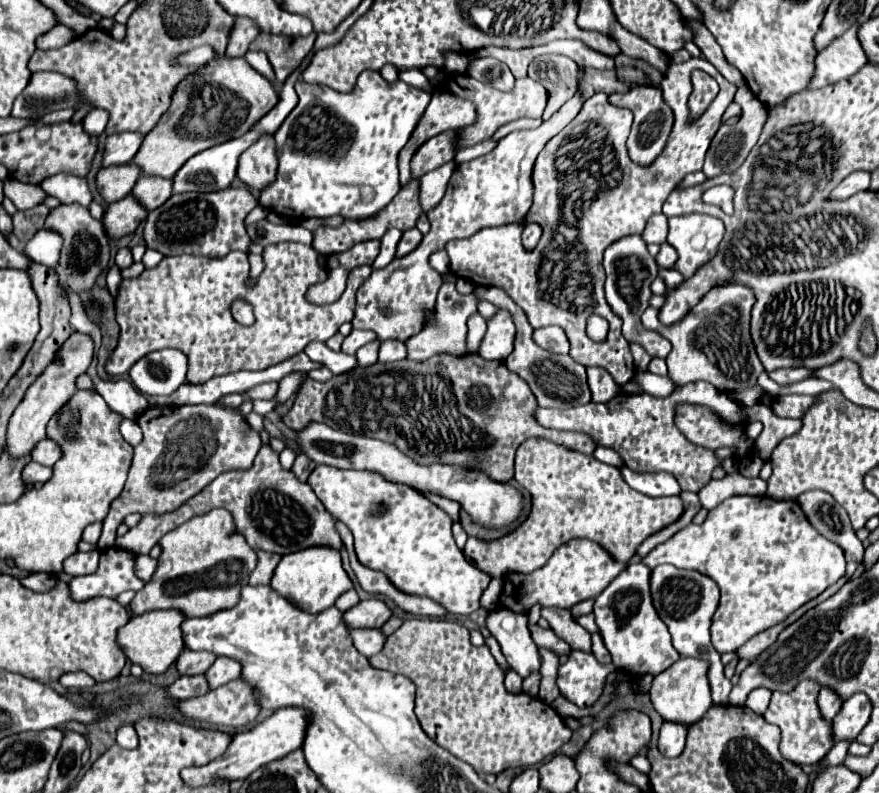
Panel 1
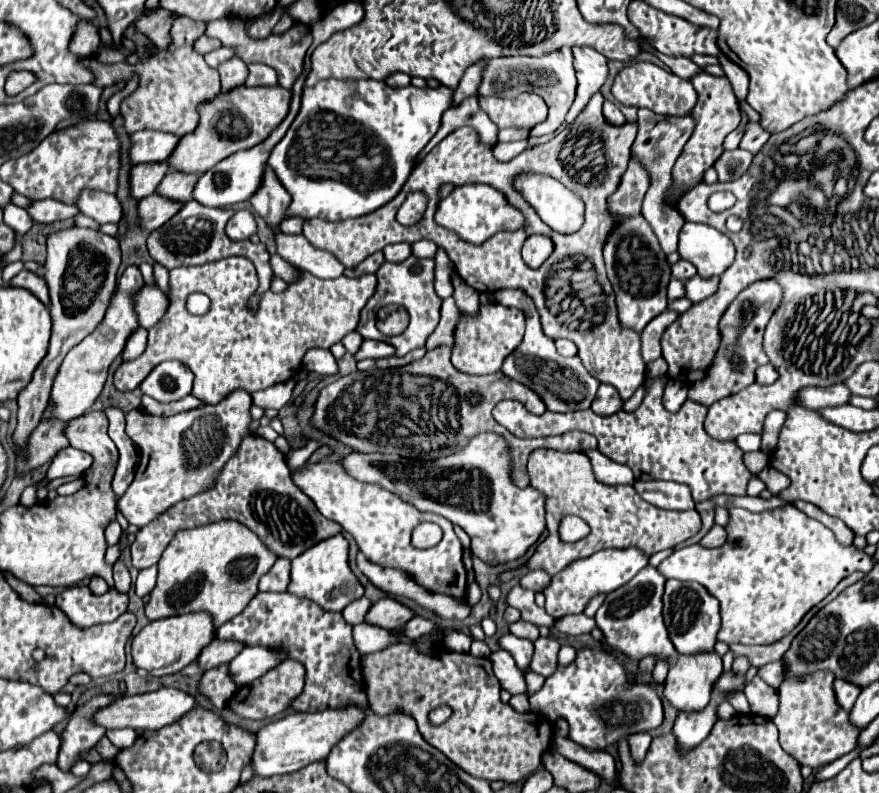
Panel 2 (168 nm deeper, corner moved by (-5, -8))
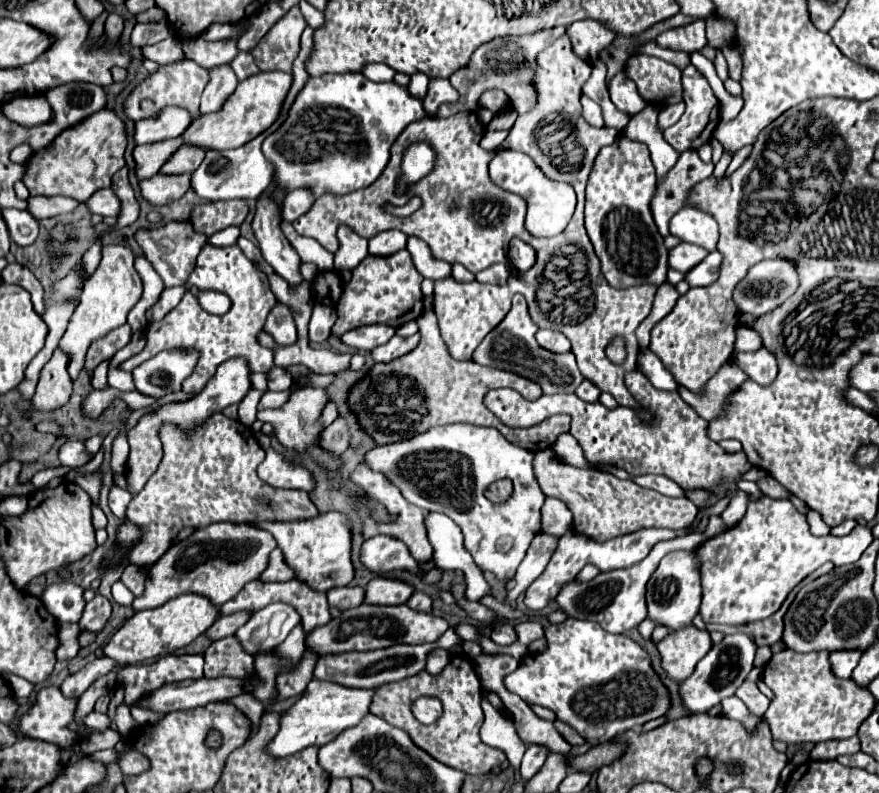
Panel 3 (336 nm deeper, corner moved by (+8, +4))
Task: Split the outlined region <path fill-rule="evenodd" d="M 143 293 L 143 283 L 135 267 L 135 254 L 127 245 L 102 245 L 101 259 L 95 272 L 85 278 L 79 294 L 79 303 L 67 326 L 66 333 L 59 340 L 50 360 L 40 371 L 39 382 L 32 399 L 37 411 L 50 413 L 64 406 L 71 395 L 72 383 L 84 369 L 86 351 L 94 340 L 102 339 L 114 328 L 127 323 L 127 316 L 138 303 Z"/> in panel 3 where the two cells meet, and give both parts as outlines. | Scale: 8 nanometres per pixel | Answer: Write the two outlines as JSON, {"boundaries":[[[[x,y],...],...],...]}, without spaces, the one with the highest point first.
{"boundaries":[[[[102,245],[101,259],[95,272],[85,278],[79,294],[79,303],[59,340],[59,347],[69,355],[67,372],[74,381],[84,369],[86,351],[94,340],[102,339],[114,328],[127,323],[127,316],[143,293],[143,283],[135,267],[135,254],[127,245]]],[[[56,347],[39,374],[39,382],[32,399],[35,410],[50,413],[68,402],[73,391],[73,381],[67,372],[68,363],[69,355]]]]}

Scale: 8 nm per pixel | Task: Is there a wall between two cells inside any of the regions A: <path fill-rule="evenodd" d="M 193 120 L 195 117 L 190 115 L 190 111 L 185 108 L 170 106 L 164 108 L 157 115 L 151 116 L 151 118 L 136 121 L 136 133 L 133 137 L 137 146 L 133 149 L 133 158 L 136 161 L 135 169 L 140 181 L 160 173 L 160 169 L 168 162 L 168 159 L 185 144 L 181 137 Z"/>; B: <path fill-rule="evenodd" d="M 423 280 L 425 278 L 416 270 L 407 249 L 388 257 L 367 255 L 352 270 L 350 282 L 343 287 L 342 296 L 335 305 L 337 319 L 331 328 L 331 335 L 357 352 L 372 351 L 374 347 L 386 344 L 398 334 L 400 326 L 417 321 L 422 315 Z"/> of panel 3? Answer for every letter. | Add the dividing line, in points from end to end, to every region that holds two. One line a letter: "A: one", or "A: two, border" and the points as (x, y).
A: two, border (180, 137), (169, 137), (160, 141), (137, 145)
B: two, border (397, 330), (392, 325), (373, 323), (354, 327), (338, 337)

